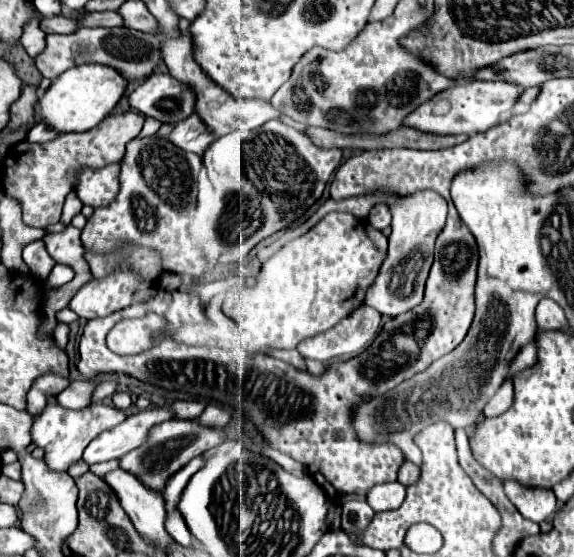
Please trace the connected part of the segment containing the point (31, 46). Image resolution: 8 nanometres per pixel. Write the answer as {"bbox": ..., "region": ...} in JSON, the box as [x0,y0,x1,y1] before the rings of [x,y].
{"bbox":[21,16,45,58],"region":[[[37,16],[27,20],[23,26],[23,34],[21,34],[21,44],[31,58],[35,58],[35,52],[41,52],[41,48],[45,44],[45,34],[39,30],[37,22],[39,22]]]}

